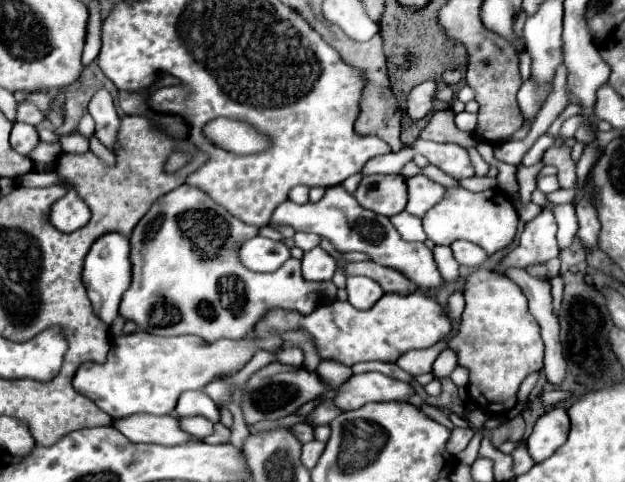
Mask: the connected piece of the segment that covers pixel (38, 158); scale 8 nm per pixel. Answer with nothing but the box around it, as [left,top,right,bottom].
[27,143,61,163]

